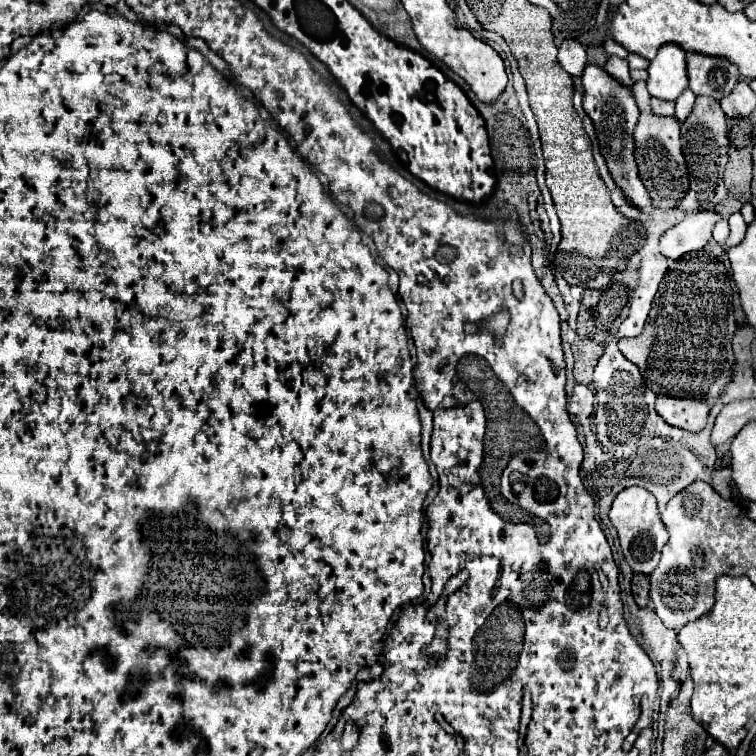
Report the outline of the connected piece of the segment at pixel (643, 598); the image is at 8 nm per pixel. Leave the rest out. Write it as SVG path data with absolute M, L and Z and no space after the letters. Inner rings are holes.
M634 574L632 578L632 596L640 608L648 606L648 576Z

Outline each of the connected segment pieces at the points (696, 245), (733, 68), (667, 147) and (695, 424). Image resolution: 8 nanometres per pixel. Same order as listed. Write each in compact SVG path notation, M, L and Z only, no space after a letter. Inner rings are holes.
M716 210L690 212L678 226L660 238L660 252L668 258L680 258L688 252L702 250L712 240L712 228L722 218Z
M688 52L686 62L688 62L690 90L698 96L710 96L720 100L728 96L734 84L740 80L738 66L726 58Z
M640 80L632 86L632 94L636 98L636 106L640 110L640 120L634 128L634 158L638 166L638 174L652 198L654 206L672 208L678 206L680 200L688 192L688 168L682 156L680 146L680 122L674 116L658 116L650 108L650 94L646 90L646 82Z
M660 396L656 400L656 412L660 412L660 416L672 426L686 428L690 432L700 432L708 422L710 404L706 400L696 398Z

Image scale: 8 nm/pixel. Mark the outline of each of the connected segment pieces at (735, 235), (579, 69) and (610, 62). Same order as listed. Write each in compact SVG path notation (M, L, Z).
M736 212L736 214L732 214L730 216L730 238L726 240L726 250L730 248L730 246L736 246L736 244L740 244L742 242L742 238L744 238L744 232L746 232L746 222L744 222L744 218L742 218L742 214L740 212Z
M566 38L560 44L560 52L558 52L558 62L562 64L562 68L572 74L572 76L582 76L586 64L588 64L588 54L584 44L580 44L574 38Z
M608 56L606 58L606 66L604 70L614 76L616 80L620 80L624 86L632 86L632 80L630 80L630 74L628 74L628 64L624 58L618 58L618 56Z

